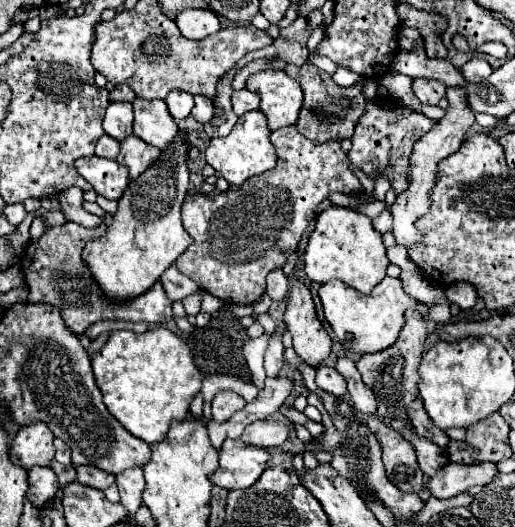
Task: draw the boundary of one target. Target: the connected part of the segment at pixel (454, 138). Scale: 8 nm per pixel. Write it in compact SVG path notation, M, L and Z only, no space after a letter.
M448 88L446 92L448 96L448 102L450 102L450 108L446 110L446 116L438 122L438 128L432 128L428 134L424 134L416 148L414 148L414 154L410 156L412 160L412 166L410 166L410 186L396 198L396 202L392 204L392 214L394 214L394 236L396 236L396 242L404 248L410 248L410 246L416 246L416 244L422 244L422 232L416 228L416 222L430 212L430 194L432 194L432 188L436 186L438 182L438 164L440 160L448 158L450 154L458 152L462 142L464 142L464 136L466 132L472 128L474 124L474 112L470 110L470 106L466 104L464 100L464 92L462 88Z

